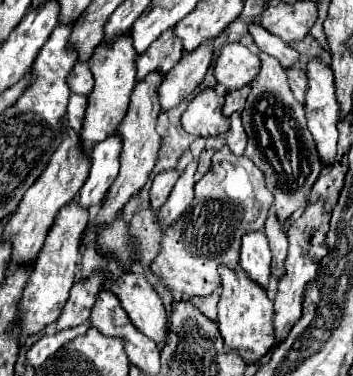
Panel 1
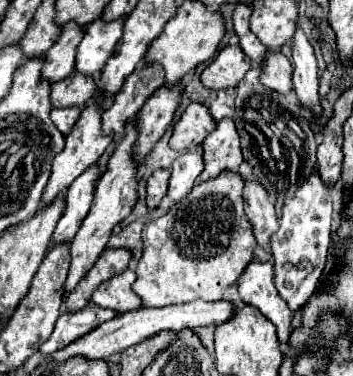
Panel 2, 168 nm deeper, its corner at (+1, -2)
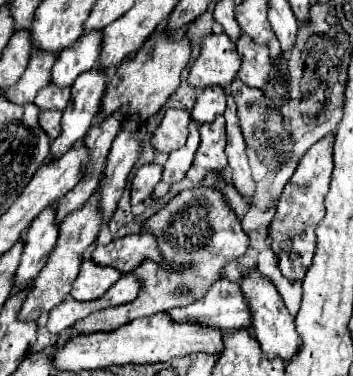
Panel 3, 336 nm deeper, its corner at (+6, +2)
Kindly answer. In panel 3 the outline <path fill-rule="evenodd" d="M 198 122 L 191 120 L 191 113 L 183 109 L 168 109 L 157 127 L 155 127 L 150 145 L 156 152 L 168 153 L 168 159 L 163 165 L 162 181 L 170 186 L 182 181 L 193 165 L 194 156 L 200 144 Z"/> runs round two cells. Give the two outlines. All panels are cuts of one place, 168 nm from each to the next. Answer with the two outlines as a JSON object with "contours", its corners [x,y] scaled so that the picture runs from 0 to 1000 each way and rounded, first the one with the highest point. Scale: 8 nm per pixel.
{"contours":[[[[476,290],[445,338],[439,338],[425,386],[442,404],[482,410],[527,383],[541,301],[518,290]]],[[[538,319],[527,383],[476,410],[476,423],[462,439],[462,471],[456,476],[465,487],[487,495],[499,484],[516,481],[530,465],[527,460],[547,439],[550,415],[567,383],[564,335],[561,324]]]]}

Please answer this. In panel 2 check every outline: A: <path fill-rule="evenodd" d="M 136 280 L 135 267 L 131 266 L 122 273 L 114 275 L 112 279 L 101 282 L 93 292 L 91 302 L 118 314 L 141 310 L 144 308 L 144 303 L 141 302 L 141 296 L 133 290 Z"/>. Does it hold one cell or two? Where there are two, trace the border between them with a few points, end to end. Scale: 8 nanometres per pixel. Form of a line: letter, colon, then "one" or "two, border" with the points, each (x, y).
A: one

